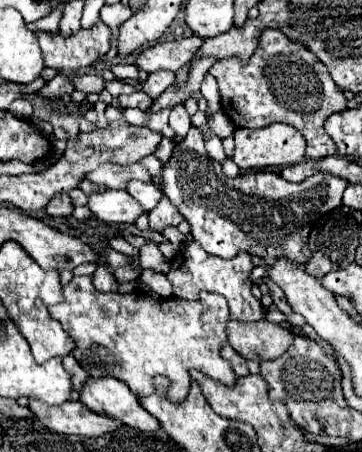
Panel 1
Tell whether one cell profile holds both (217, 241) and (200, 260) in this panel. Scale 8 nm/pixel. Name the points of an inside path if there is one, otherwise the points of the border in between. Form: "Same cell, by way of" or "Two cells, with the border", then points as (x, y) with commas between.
Two cells, with the border (193, 241), (199, 243), (204, 248), (204, 251), (222, 259), (232, 259), (232, 257), (241, 252), (248, 252), (252, 256)

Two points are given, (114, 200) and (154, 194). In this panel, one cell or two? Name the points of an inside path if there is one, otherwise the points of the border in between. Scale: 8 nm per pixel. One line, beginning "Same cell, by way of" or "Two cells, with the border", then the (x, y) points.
Two cells, with the border (126, 190), (134, 199), (136, 199), (138, 203), (141, 203), (141, 206), (144, 207), (144, 209), (147, 212)

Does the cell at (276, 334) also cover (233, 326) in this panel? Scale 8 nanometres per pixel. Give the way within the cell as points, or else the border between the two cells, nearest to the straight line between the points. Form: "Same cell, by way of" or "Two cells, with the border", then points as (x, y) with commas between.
Same cell, by way of (254, 331)

